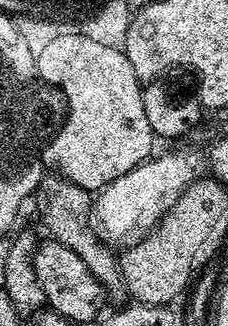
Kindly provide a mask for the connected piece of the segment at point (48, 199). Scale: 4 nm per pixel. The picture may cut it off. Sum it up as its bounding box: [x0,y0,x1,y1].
[32,172,128,307]

